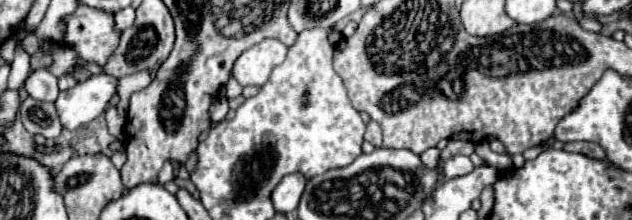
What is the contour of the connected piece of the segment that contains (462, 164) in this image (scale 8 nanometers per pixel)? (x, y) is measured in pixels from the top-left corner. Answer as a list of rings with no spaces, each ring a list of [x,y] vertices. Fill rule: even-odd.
[[[455,155],[455,157],[447,159],[447,161],[445,161],[445,165],[443,165],[443,173],[445,173],[445,177],[447,177],[447,179],[467,175],[467,173],[471,173],[473,169],[475,169],[475,167],[473,167],[471,159],[469,159],[469,157],[465,157],[465,155]]]

